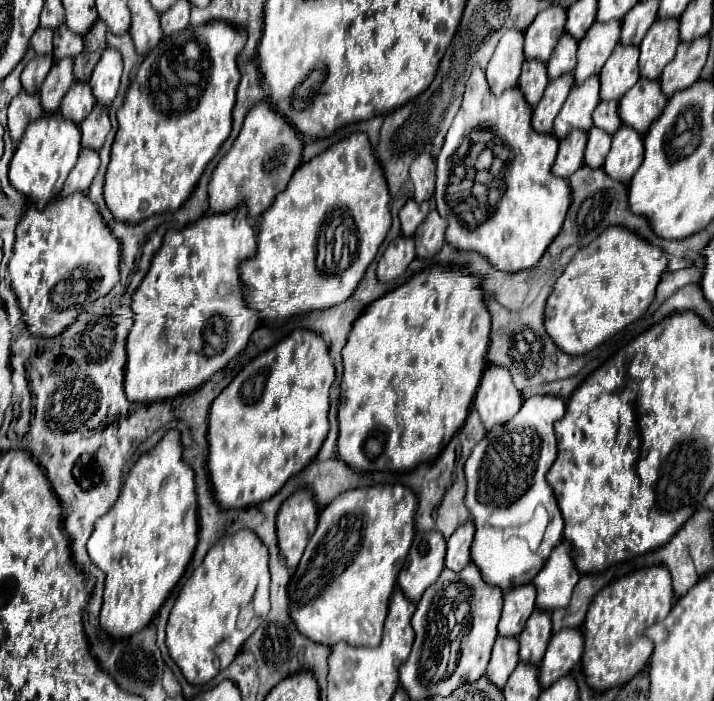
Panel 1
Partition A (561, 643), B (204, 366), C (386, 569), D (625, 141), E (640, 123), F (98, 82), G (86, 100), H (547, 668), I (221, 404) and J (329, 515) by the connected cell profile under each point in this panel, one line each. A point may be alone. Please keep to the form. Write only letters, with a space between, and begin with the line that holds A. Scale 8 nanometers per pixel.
A H
B
C J
D
E
F
G
I

